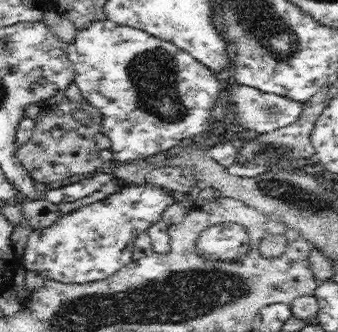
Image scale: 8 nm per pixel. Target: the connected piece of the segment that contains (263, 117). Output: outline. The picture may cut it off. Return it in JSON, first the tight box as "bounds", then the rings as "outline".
{"bounds":[229,85,304,134],"outline":[[[233,85],[229,93],[237,125],[258,134],[274,132],[299,121],[304,104],[275,94],[263,94],[245,85]]]}

